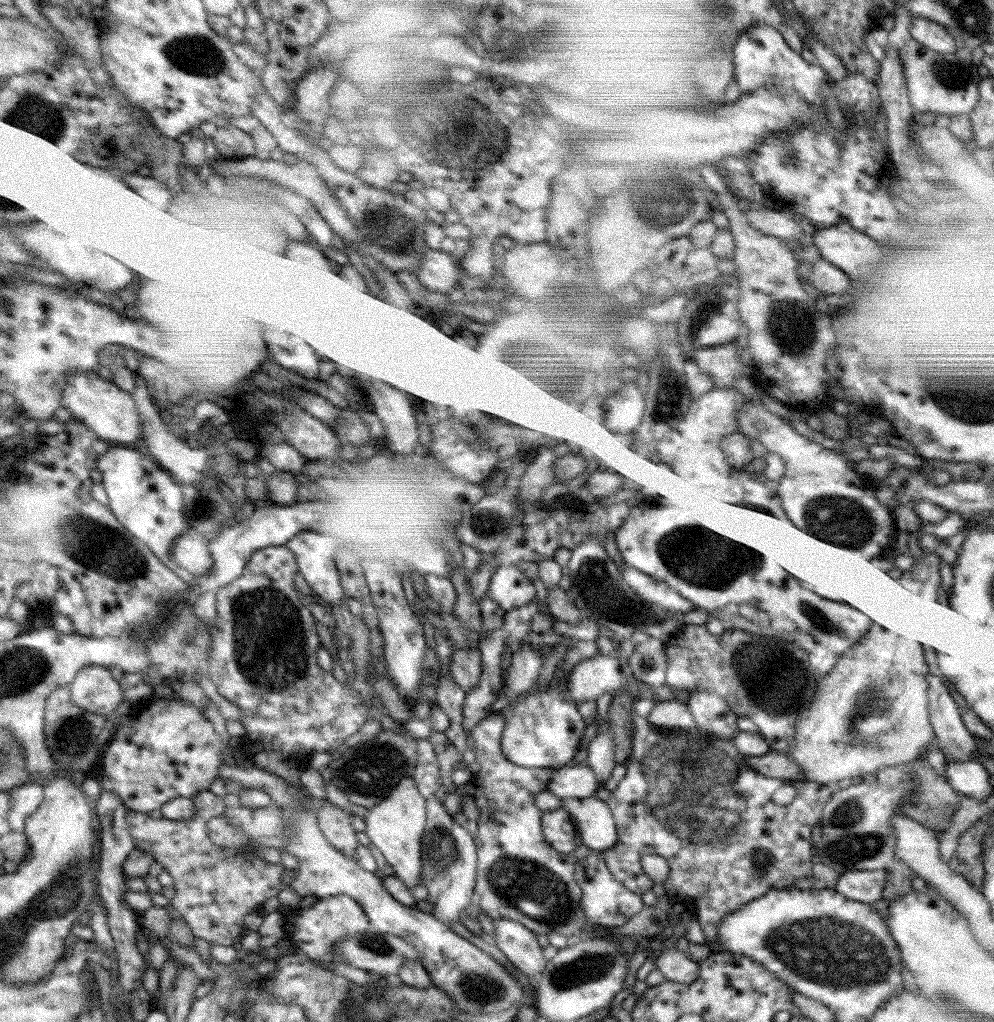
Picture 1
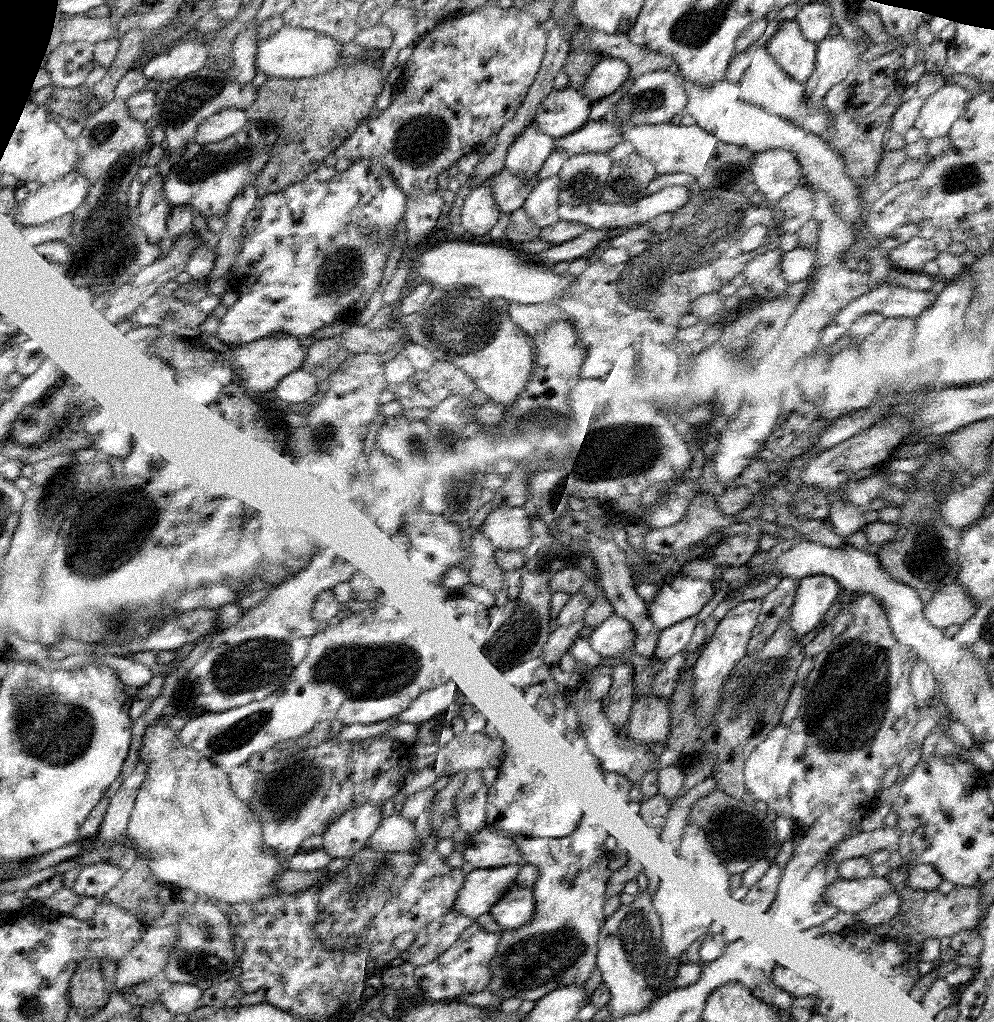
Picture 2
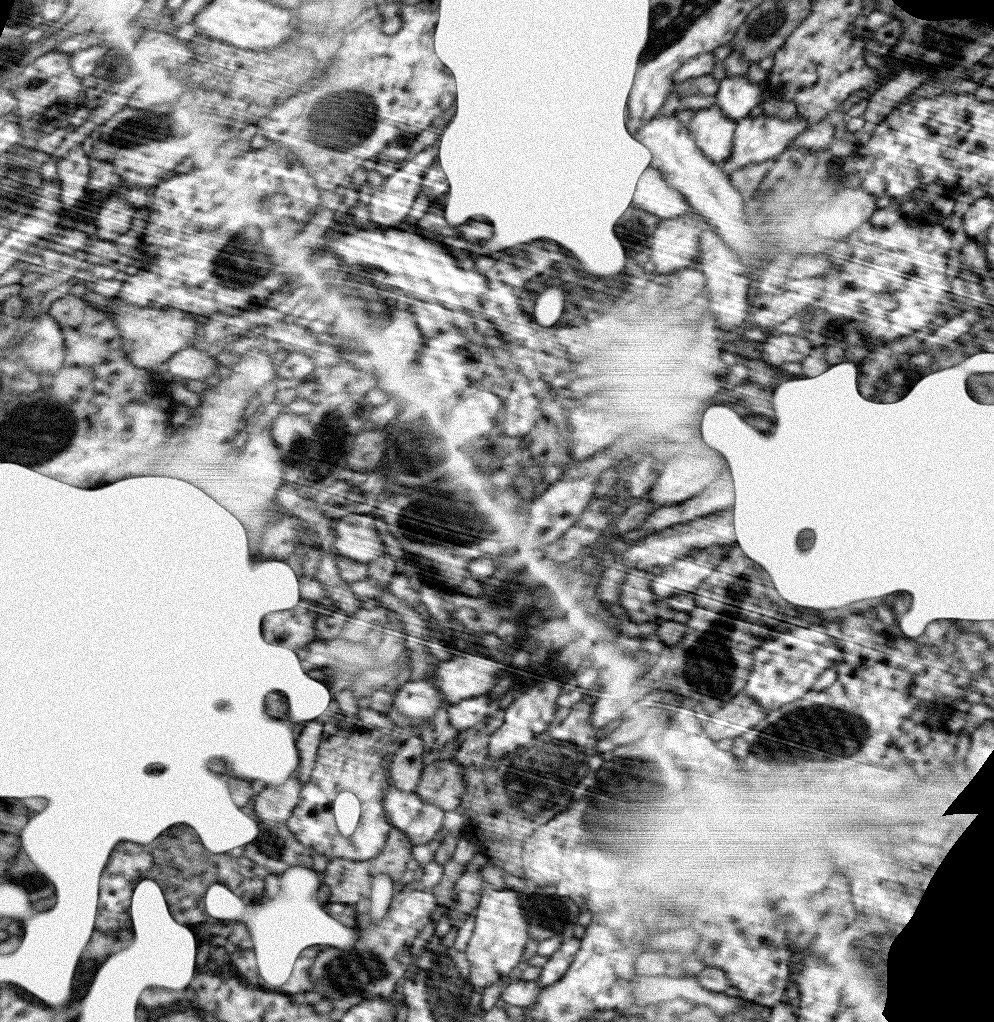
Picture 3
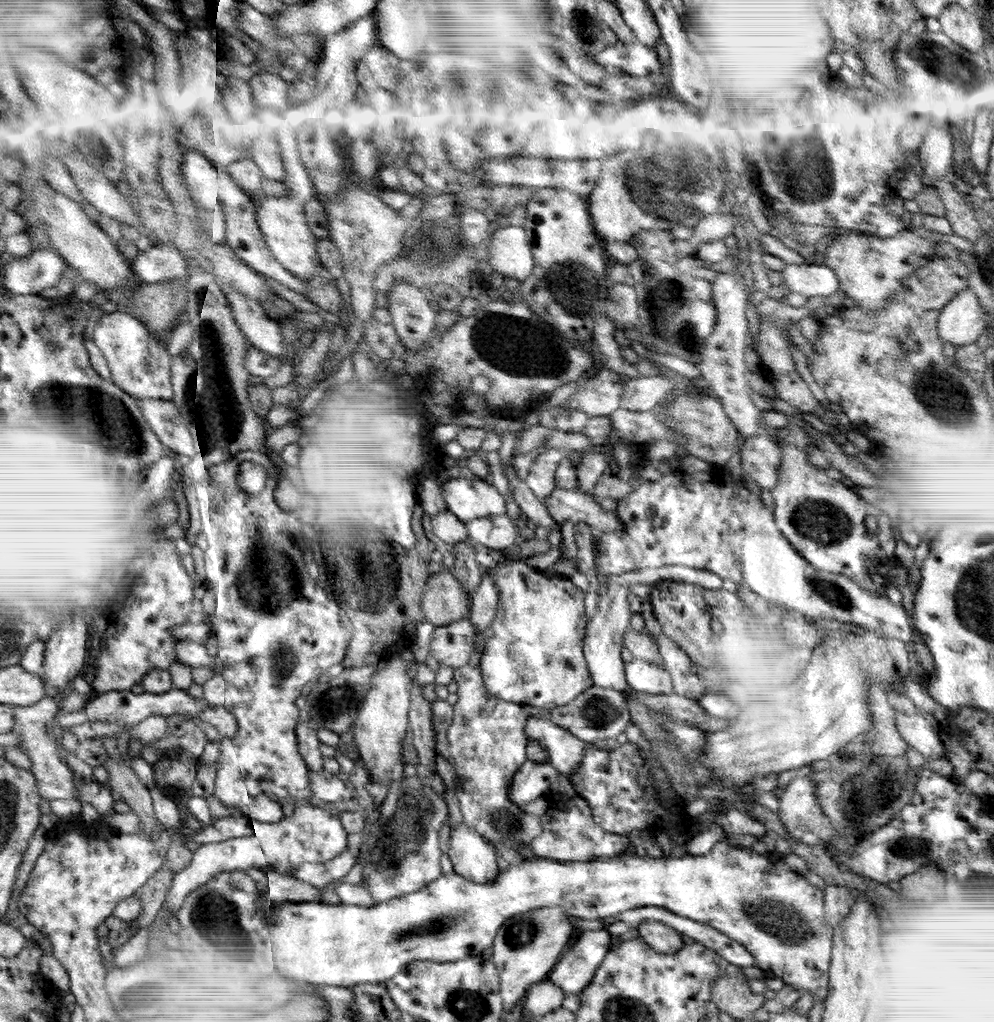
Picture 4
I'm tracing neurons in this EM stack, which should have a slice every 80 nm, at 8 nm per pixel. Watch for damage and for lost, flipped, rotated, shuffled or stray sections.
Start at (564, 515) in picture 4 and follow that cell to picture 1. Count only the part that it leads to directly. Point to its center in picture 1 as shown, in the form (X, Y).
(653, 592)

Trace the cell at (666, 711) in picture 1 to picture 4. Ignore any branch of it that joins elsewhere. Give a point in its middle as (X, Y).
(644, 677)

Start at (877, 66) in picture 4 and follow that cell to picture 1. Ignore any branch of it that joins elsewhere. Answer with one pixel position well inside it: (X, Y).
(841, 6)

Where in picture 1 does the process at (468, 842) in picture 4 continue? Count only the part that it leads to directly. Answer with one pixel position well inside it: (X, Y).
(519, 947)

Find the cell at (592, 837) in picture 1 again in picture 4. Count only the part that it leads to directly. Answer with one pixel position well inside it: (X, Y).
(564, 752)

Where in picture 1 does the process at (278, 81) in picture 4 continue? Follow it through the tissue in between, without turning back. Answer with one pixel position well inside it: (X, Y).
(233, 144)

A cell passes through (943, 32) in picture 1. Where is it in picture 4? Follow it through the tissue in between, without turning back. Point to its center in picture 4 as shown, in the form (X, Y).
(960, 25)

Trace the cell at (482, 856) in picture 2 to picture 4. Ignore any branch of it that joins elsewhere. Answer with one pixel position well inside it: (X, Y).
(598, 713)

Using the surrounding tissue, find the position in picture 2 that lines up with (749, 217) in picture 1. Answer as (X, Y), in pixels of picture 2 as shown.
(374, 334)

